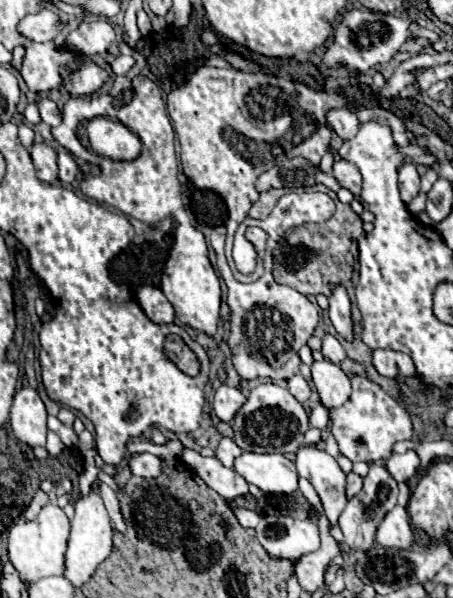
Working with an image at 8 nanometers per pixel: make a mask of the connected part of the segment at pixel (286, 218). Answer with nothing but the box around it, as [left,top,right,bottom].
[246,187,334,243]

